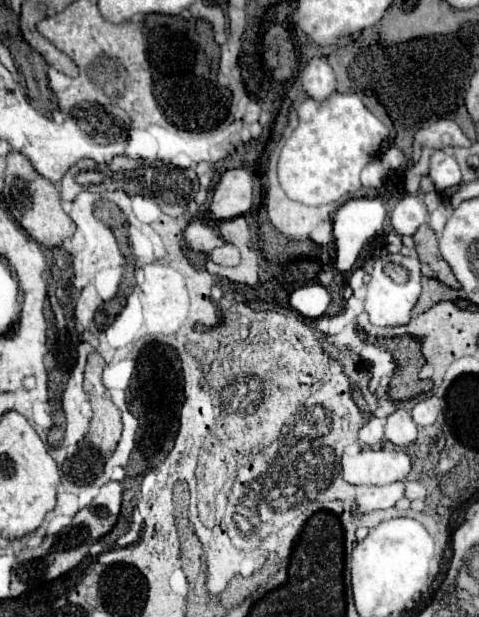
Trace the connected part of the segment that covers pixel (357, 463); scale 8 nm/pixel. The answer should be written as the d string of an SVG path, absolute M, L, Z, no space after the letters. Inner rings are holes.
M361 450L355 456L343 456L345 482L361 486L385 486L405 480L411 472L411 458L405 450Z

